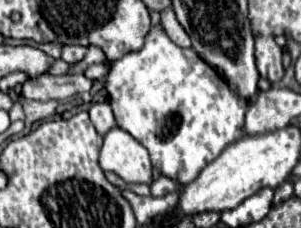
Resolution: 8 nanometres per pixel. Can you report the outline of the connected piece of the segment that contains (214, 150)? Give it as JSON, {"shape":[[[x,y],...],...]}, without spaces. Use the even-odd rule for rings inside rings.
{"shape":[[[162,24],[152,26],[142,50],[126,54],[114,62],[106,76],[106,90],[110,94],[118,128],[126,130],[148,150],[154,168],[180,184],[192,182],[208,162],[218,158],[228,144],[236,142],[244,134],[244,114],[248,104],[240,96],[232,94],[216,70],[212,70],[194,50],[176,46]]]}

